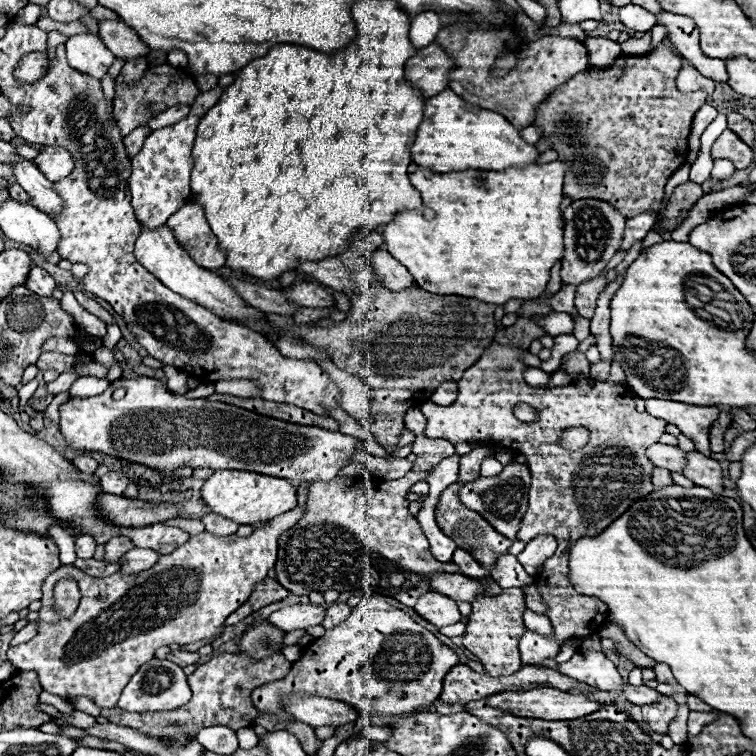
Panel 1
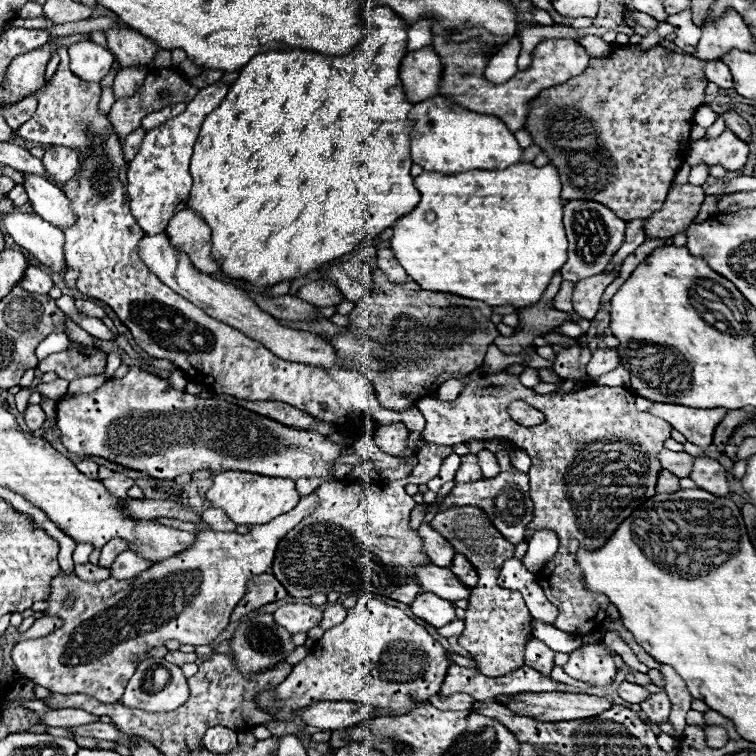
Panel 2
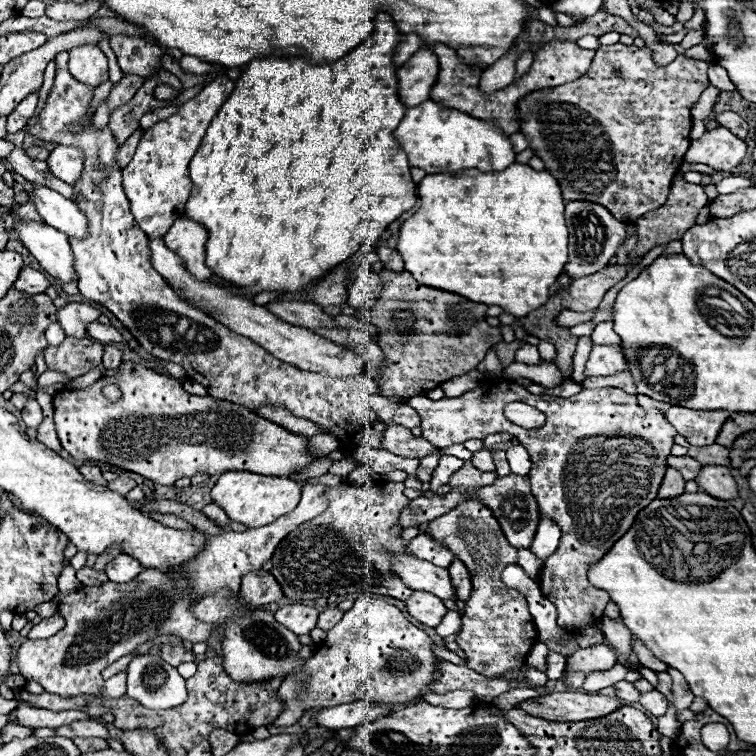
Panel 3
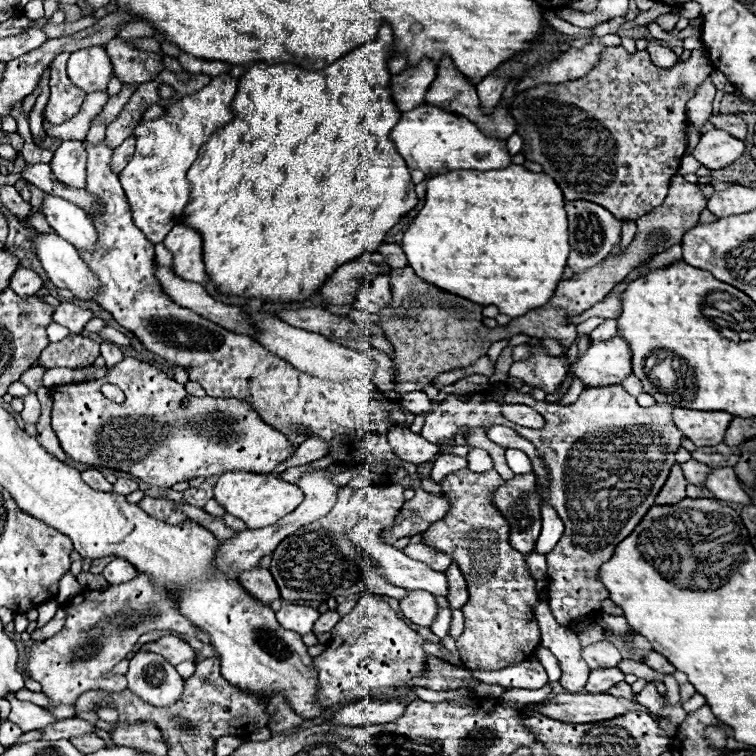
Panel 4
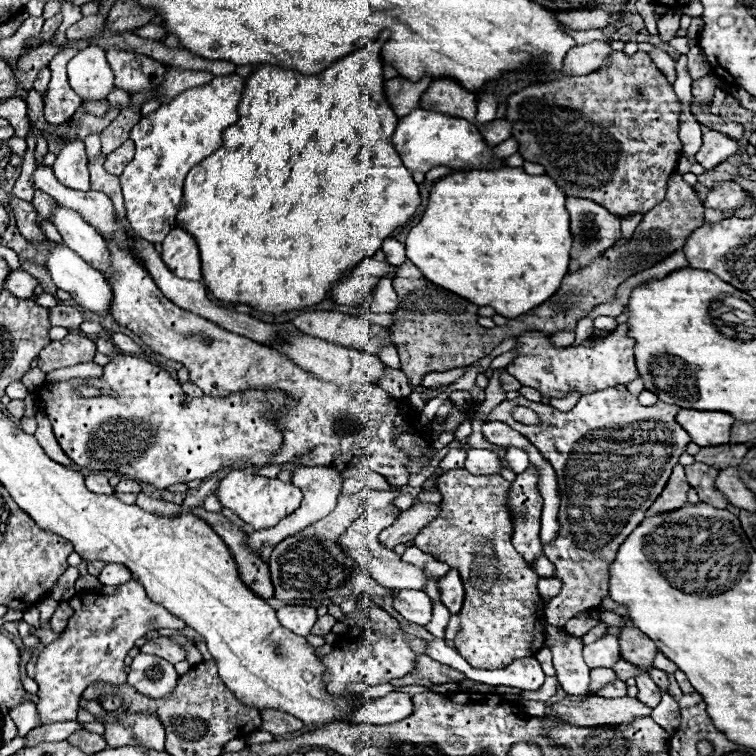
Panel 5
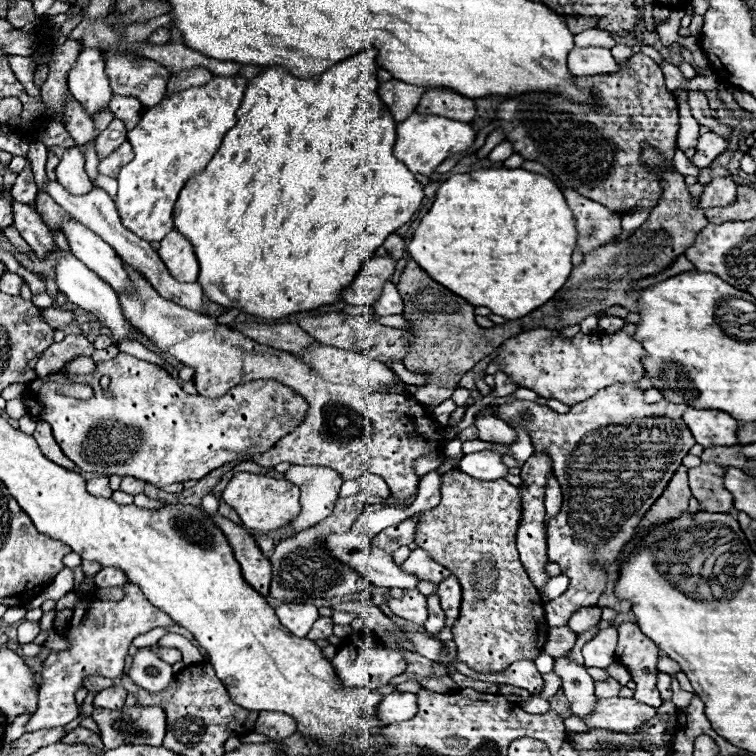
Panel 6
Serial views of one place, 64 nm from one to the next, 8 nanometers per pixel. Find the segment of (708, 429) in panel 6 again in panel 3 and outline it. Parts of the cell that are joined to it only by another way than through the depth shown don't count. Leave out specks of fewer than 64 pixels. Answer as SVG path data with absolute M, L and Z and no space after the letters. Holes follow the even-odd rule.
M668 406L664 416L676 428L678 434L686 436L692 446L710 446L716 442L720 426L728 420L728 410L692 410L684 406Z

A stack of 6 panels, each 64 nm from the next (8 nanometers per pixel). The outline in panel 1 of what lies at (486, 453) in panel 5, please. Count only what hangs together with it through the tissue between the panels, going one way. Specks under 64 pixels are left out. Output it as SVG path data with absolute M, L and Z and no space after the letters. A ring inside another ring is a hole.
M486 458L480 468L480 476L496 476L504 466L496 458Z

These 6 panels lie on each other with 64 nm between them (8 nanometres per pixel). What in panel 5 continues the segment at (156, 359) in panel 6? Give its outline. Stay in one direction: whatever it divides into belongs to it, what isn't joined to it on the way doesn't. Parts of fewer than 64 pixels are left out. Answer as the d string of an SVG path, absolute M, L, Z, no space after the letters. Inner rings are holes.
M110 332L110 336L112 336L112 340L114 340L114 344L116 344L116 348L118 348L120 352L142 354L142 350L138 348L138 344L134 344L134 342L132 342L132 338L128 338L126 334L120 334L120 332Z

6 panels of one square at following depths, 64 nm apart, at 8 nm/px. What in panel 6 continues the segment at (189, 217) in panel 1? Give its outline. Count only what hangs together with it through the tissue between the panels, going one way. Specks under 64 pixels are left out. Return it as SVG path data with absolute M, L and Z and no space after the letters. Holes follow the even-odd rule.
M172 230L160 242L158 254L176 280L184 280L184 282L198 280L198 260L196 260L194 248L180 232Z

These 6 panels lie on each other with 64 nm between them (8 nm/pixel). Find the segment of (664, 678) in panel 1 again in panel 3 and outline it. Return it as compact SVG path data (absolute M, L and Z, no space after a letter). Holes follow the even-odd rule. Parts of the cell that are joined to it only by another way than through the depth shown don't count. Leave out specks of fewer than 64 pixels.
M668 668L666 672L672 676L672 696L674 696L674 698L672 698L672 704L674 704L676 712L688 710L690 704L692 704L692 700L694 700L694 694L692 694L692 690L688 688L684 676L682 676L678 670L674 670L674 668Z

